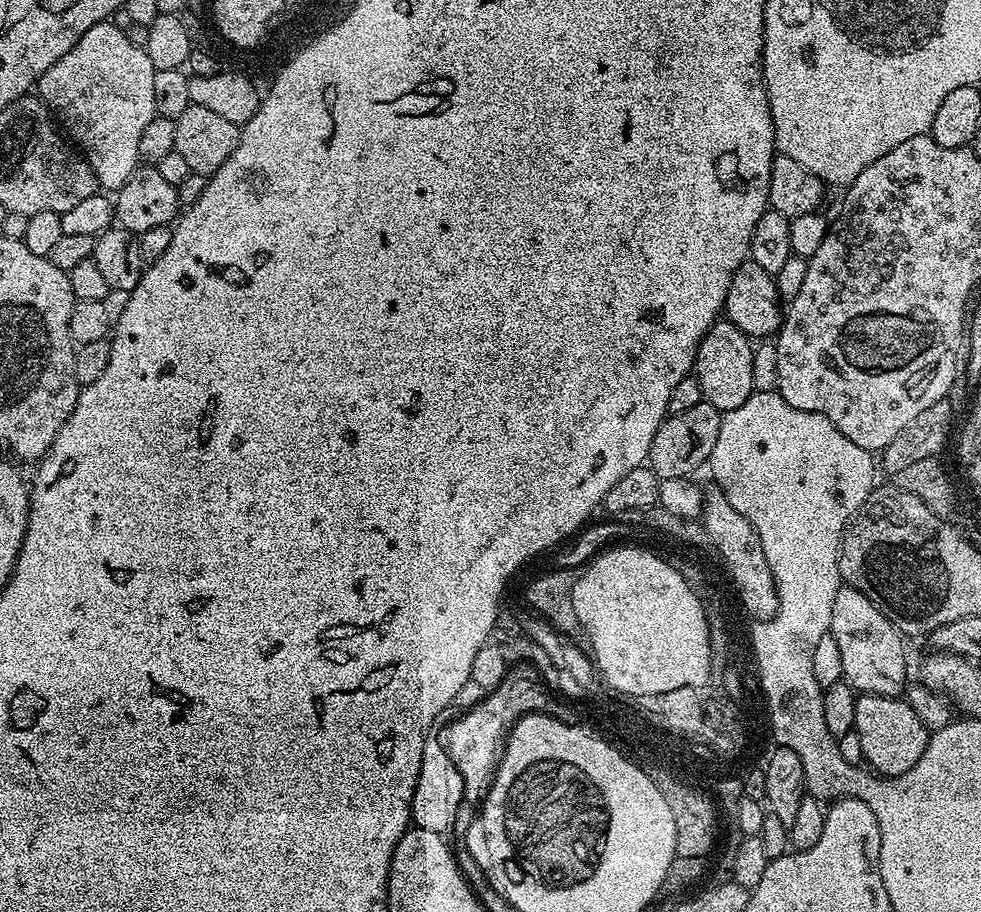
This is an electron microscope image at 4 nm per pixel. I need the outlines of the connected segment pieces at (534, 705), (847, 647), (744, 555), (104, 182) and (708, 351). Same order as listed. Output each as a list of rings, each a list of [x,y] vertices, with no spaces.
[[[509,667],[506,678],[498,682],[498,686],[491,689],[480,704],[474,705],[467,711],[461,711],[456,721],[448,728],[448,733],[443,733],[442,739],[444,747],[447,748],[458,774],[462,774],[464,783],[464,798],[470,805],[479,805],[488,796],[490,786],[496,777],[496,771],[500,765],[500,759],[504,757],[504,748],[508,744],[508,735],[512,733],[512,728],[524,716],[533,714],[548,714],[552,711],[553,693],[548,693],[548,688],[544,685],[544,680],[540,677],[540,672],[536,668],[516,668]]]
[[[847,586],[838,590],[834,598],[830,635],[838,642],[838,650],[842,653],[843,679],[857,693],[899,697],[905,691],[909,683],[908,664],[904,661],[905,641],[886,614],[882,614],[866,594]]]
[[[708,486],[704,488],[704,514],[702,517],[704,532],[709,540],[718,542],[717,550],[724,559],[725,566],[732,577],[732,583],[736,587],[736,594],[743,594],[751,600],[756,612],[771,612],[774,597],[772,594],[771,576],[768,576],[766,567],[766,554],[762,550],[762,542],[754,530],[754,526],[726,498],[726,494],[720,488]]]
[[[109,22],[95,24],[90,26],[90,30],[86,30],[86,34],[82,34],[82,38],[78,38],[78,42],[74,42],[74,46],[70,46],[70,50],[66,50],[66,54],[62,54],[62,58],[58,58],[58,62],[54,62],[54,66],[50,66],[50,70],[46,70],[46,74],[42,74],[42,78],[37,80],[35,91],[41,100],[48,105],[53,113],[64,115],[64,120],[68,123],[67,135],[80,143],[79,151],[82,153],[83,159],[88,161],[89,166],[94,170],[97,185],[104,190],[115,190],[121,188],[126,182],[126,178],[130,178],[130,174],[140,164],[138,158],[138,138],[142,138],[142,130],[146,130],[146,126],[150,126],[150,122],[156,117],[156,107],[154,106],[154,74],[156,68],[150,62],[147,51],[145,49],[134,46],[130,42],[130,38],[126,38],[126,34],[122,30]]]
[[[721,318],[710,326],[708,333],[696,351],[694,375],[698,386],[702,386],[703,403],[714,406],[721,414],[738,410],[754,391],[754,344],[750,337],[727,318]]]

